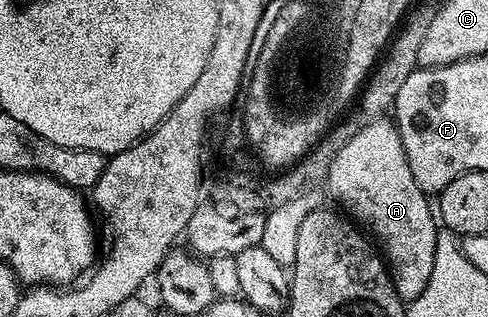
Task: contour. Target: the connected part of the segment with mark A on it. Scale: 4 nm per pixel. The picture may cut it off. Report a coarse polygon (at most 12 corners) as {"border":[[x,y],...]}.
{"border":[[361,126],[328,169],[398,296],[432,277],[440,223],[397,126]]}

